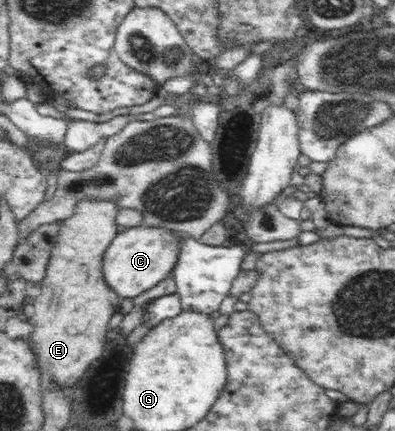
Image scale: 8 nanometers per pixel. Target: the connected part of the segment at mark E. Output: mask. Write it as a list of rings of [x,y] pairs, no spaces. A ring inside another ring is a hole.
[[[84,198],[75,205],[74,215],[59,222],[56,241],[52,247],[46,267],[45,277],[39,282],[41,303],[34,303],[35,314],[29,319],[33,323],[33,349],[35,361],[41,365],[43,373],[55,381],[55,386],[71,387],[77,379],[89,369],[89,365],[103,355],[105,349],[105,335],[109,327],[109,319],[118,312],[121,300],[118,295],[107,286],[103,273],[103,254],[119,233],[117,231],[117,212],[115,198]]]

